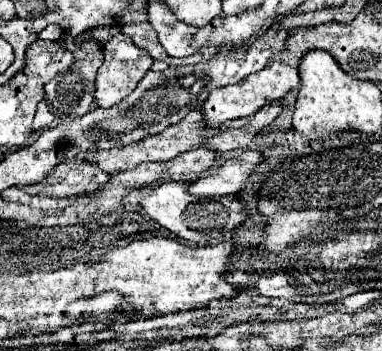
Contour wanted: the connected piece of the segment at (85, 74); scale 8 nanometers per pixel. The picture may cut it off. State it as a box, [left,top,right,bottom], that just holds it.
[46,34,104,118]

